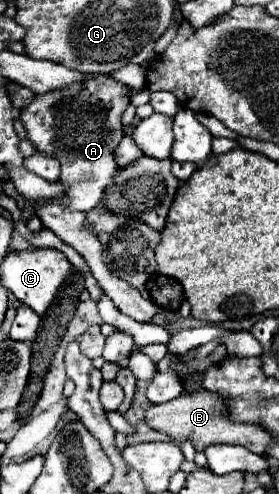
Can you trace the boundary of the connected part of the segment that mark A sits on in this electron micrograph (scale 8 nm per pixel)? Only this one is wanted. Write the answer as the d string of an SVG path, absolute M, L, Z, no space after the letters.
M96 74L84 82L84 86L68 86L68 90L36 94L32 102L22 108L20 120L26 130L26 140L36 146L36 152L54 156L60 162L58 182L64 186L64 194L54 198L54 202L66 210L82 212L90 212L102 202L120 170L116 166L114 150L124 136L122 114L128 104L128 86L120 84L110 74Z

